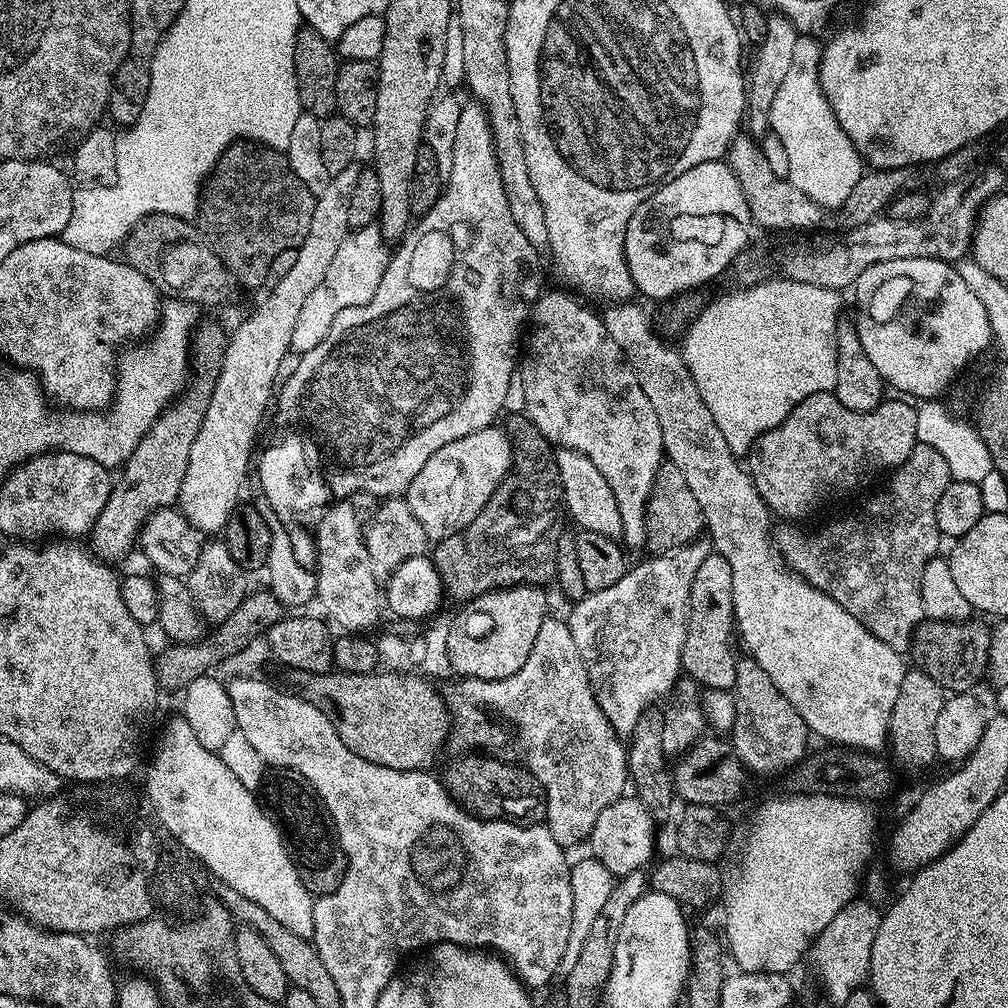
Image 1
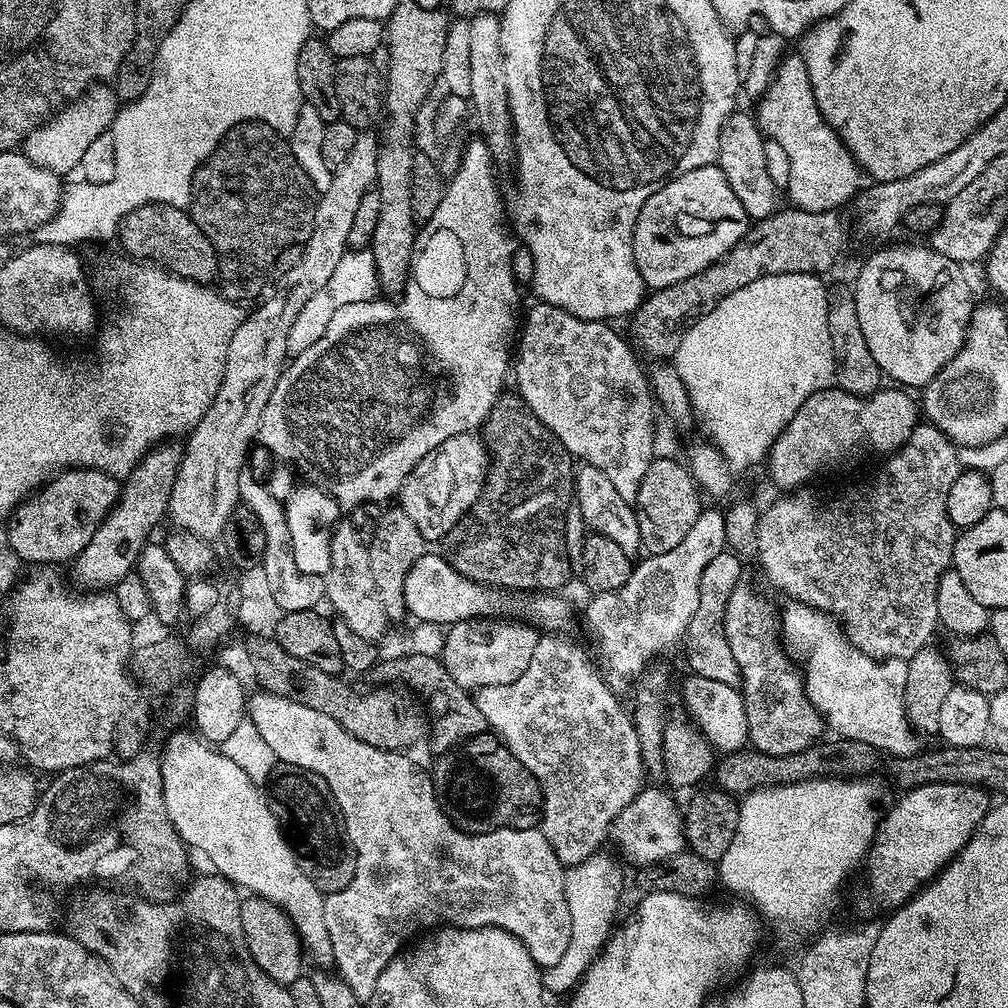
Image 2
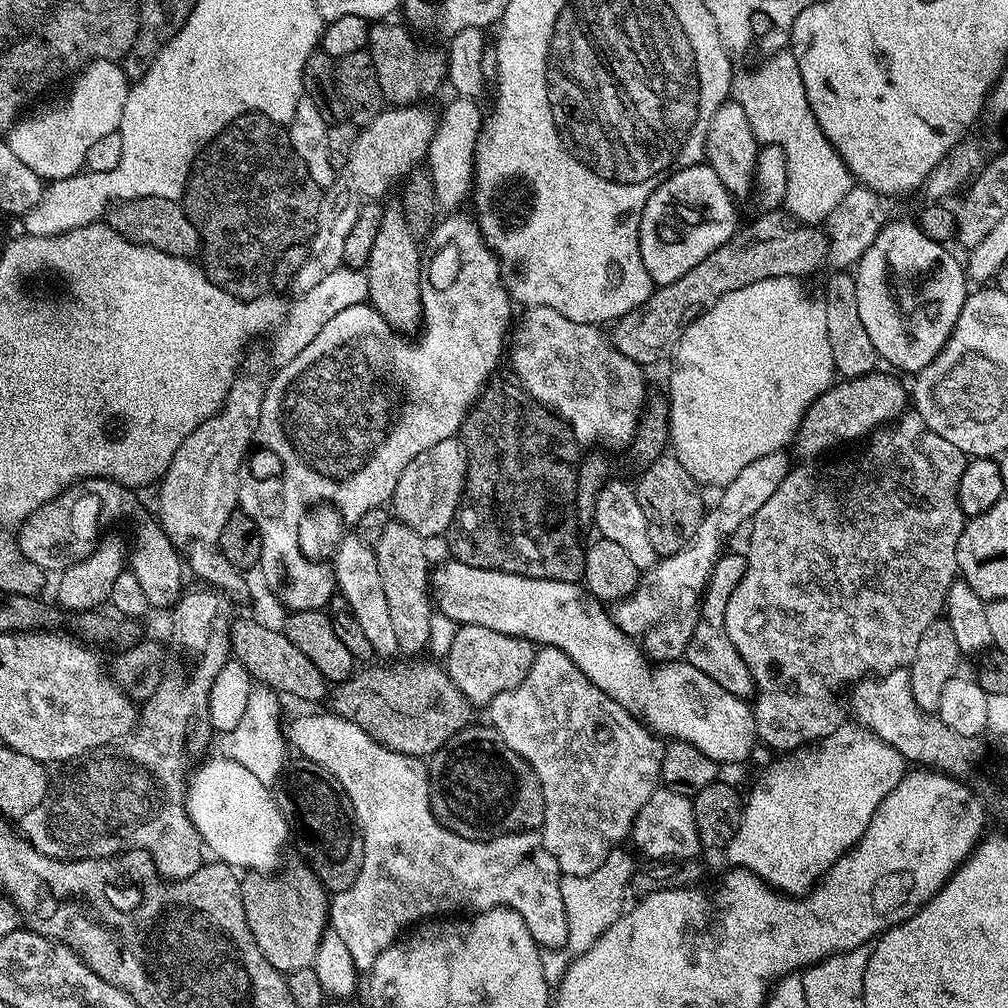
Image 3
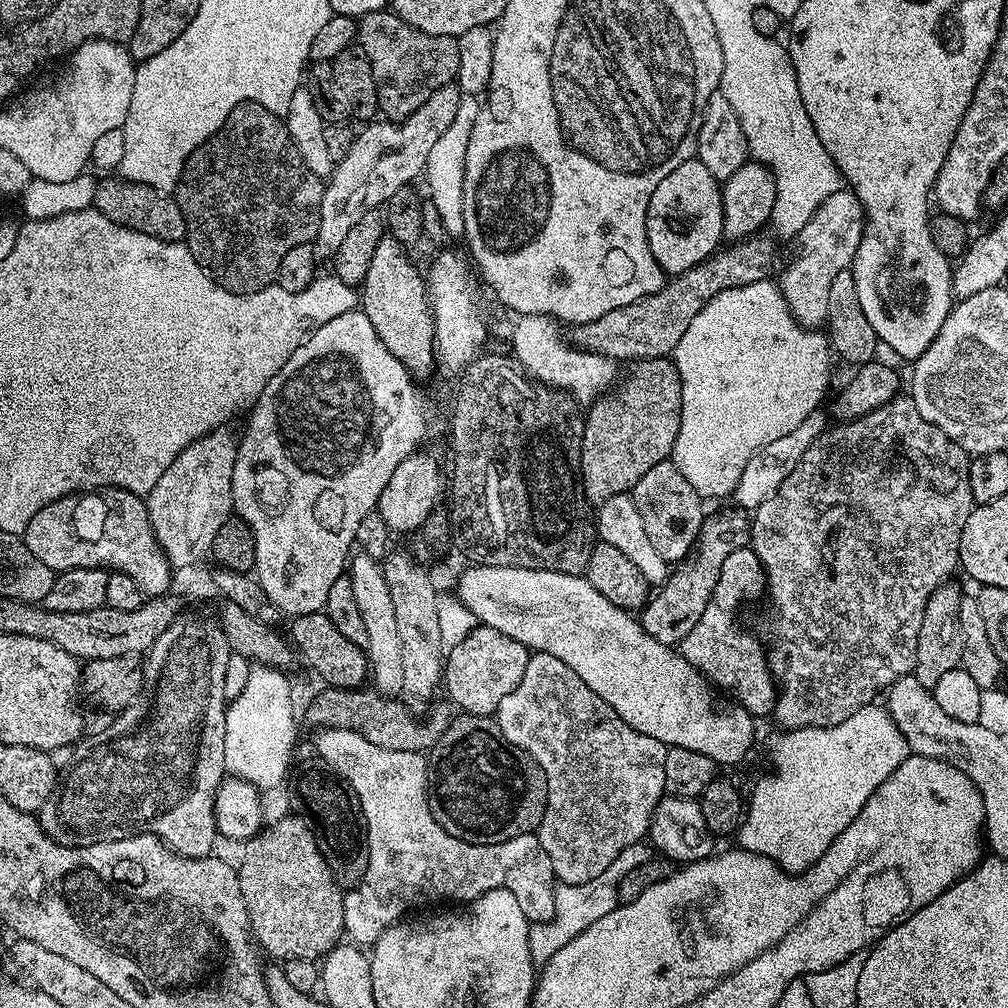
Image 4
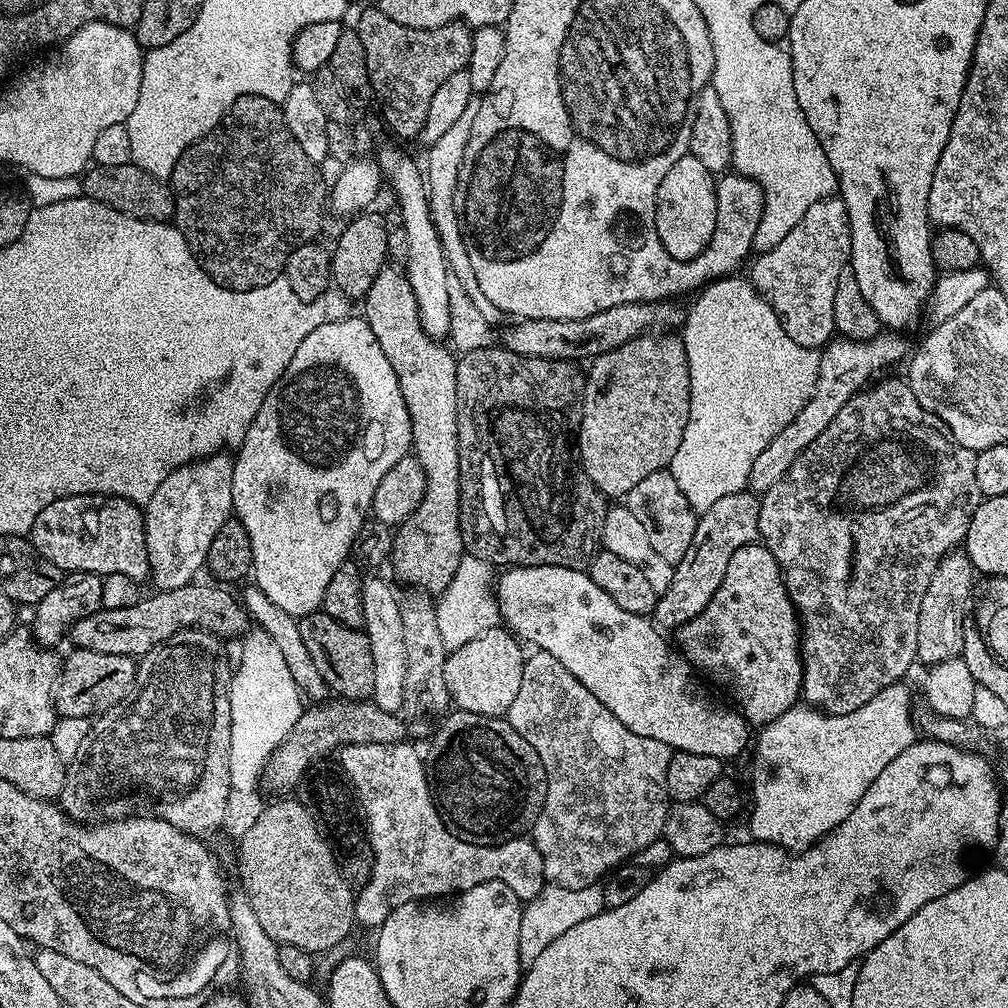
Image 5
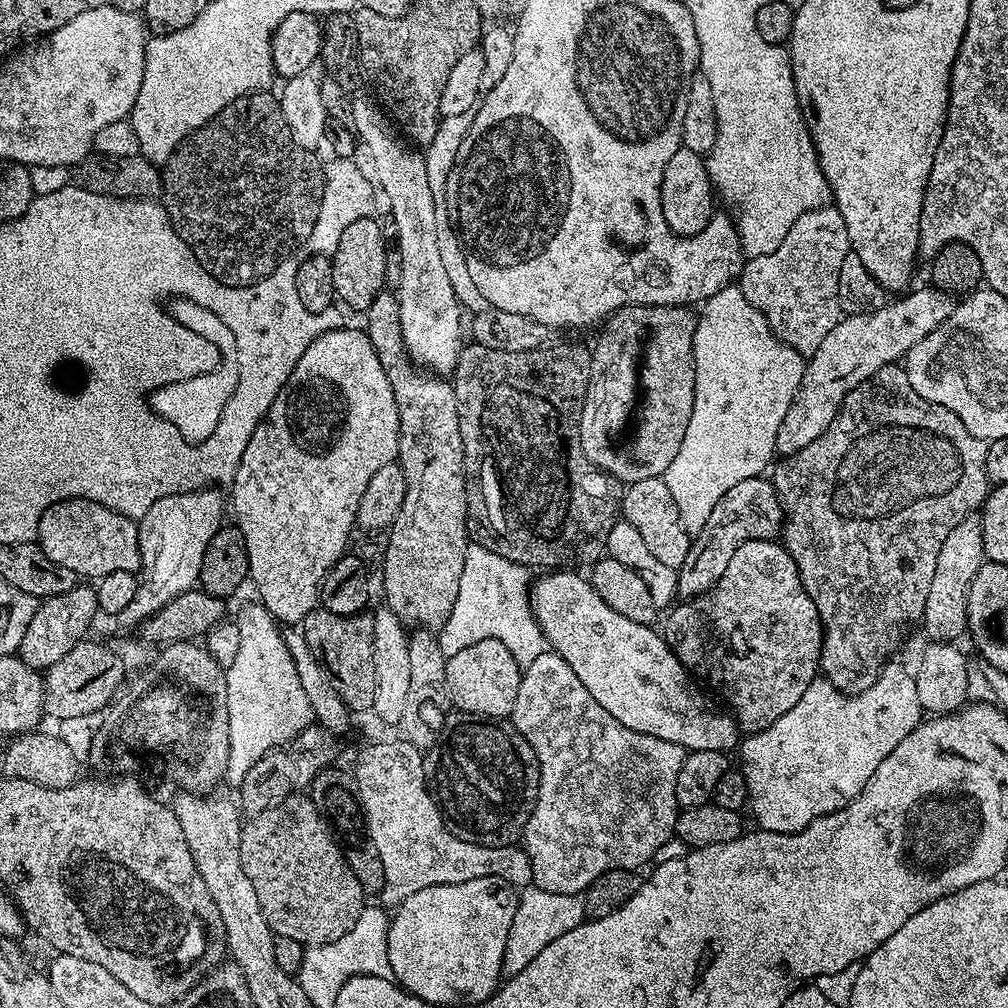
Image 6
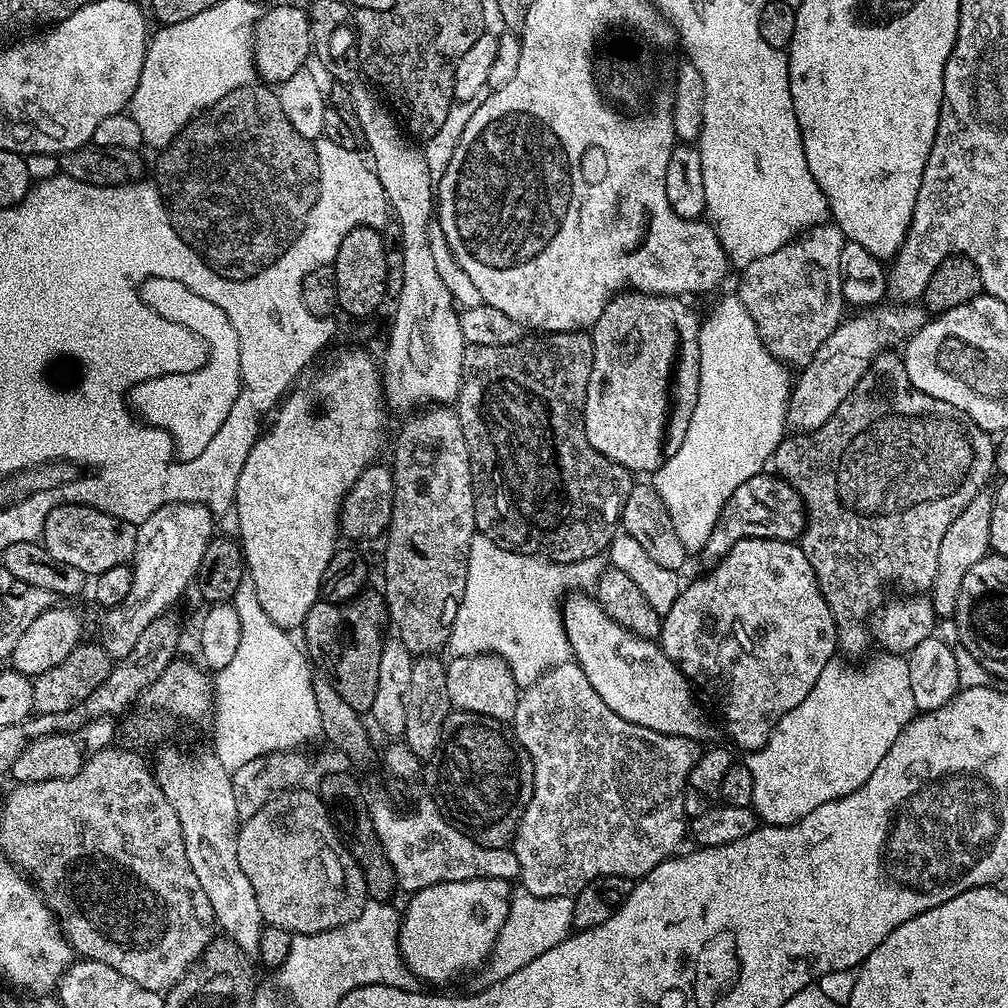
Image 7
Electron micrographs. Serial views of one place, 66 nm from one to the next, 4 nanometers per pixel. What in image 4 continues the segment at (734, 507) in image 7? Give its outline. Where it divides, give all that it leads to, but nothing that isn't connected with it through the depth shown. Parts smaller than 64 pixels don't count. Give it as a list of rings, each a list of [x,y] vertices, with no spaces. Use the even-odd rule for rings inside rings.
[[[743,511],[716,512],[705,519],[700,528],[700,536],[696,539],[694,555],[680,568],[671,573],[664,581],[660,592],[651,597],[639,613],[640,625],[654,638],[654,642],[662,642],[669,646],[678,646],[694,630],[702,610],[706,610],[706,602],[710,602],[710,594],[714,594],[714,586],[718,586],[718,574],[722,570],[722,562],[734,554],[734,550],[745,547],[750,540],[750,520]]]

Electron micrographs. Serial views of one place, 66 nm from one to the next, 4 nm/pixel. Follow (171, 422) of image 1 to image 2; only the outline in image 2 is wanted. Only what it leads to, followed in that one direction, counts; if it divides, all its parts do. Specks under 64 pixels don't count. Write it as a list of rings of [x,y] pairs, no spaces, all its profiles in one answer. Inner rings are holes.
[[[161,442],[142,457],[138,466],[123,481],[120,499],[106,514],[98,530],[94,530],[90,542],[86,542],[86,550],[71,561],[72,576],[84,587],[81,589],[112,590],[118,582],[122,582],[122,578],[133,575],[142,550],[150,543],[148,532],[154,531],[160,519],[168,516],[174,478],[183,457],[184,450],[179,443]]]

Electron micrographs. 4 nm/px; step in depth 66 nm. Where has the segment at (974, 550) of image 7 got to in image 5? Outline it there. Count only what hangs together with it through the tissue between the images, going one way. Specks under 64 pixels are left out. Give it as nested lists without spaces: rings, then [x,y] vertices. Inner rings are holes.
[[[963,550],[950,551],[944,555],[942,562],[938,562],[938,570],[934,570],[934,578],[930,578],[926,594],[922,594],[922,610],[918,610],[916,658],[921,665],[924,663],[924,666],[931,666],[959,657],[962,650],[962,630],[970,616],[977,580],[978,573],[972,567],[967,552]]]

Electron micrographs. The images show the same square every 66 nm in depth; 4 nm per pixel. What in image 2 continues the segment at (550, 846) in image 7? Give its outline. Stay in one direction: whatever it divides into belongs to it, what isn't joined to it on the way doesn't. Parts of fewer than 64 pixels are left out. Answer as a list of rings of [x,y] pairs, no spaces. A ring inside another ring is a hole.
[[[564,634],[541,635],[538,646],[534,646],[534,655],[530,657],[530,666],[526,666],[526,674],[522,674],[518,682],[510,682],[506,686],[486,686],[475,689],[474,699],[478,710],[482,710],[482,718],[486,718],[489,729],[503,740],[504,745],[516,755],[518,762],[522,762],[522,766],[526,766],[526,770],[530,770],[530,774],[534,774],[534,778],[540,784],[540,792],[544,795],[544,807],[538,827],[543,832],[546,842],[550,842],[561,864],[571,866],[601,851],[603,844],[600,843],[609,839],[612,823],[618,818],[618,814],[622,814],[622,810],[626,810],[626,806],[630,806],[630,802],[634,802],[641,788],[645,787],[646,775],[633,717],[627,711],[624,713],[624,708],[616,701],[615,694],[604,685],[603,678],[596,673],[595,666],[588,661],[587,654],[574,641],[567,640]]]

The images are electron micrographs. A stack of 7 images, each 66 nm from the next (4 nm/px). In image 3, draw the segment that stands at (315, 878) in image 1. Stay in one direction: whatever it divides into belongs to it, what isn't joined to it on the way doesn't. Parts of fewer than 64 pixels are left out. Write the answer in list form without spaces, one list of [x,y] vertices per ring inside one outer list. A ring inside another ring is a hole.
[[[303,758],[297,761],[297,764],[289,763],[280,773],[274,788],[276,805],[287,820],[291,835],[300,836],[300,852],[308,859],[307,867],[329,893],[335,894],[354,886],[354,878],[362,870],[360,834],[340,783],[321,764]]]

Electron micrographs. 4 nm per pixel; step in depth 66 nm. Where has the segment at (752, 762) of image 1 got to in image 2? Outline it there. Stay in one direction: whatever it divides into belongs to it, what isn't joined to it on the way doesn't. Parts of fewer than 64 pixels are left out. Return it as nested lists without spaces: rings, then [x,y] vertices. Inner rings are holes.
[[[737,586],[726,598],[724,633],[740,671],[739,689],[746,706],[748,744],[764,755],[798,754],[825,735],[824,718],[809,702],[801,673],[792,669],[793,661],[778,643],[777,621],[764,620],[763,602],[744,587]]]

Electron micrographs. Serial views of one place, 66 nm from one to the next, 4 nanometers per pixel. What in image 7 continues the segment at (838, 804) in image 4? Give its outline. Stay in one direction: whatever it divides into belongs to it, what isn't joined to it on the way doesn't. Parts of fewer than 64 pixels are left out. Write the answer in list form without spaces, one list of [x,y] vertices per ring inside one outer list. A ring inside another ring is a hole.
[[[900,654],[879,655],[873,660],[866,661],[861,668],[847,668],[846,665],[839,664],[839,662],[827,664],[822,670],[822,674],[818,674],[818,682],[814,682],[814,690],[810,690],[810,694],[806,694],[806,698],[802,698],[802,702],[798,702],[798,706],[794,706],[794,710],[790,710],[790,714],[781,718],[778,726],[762,747],[747,755],[744,763],[750,770],[750,778],[754,778],[752,808],[765,825],[796,824],[803,816],[810,814],[810,810],[818,810],[818,806],[822,806],[826,802],[841,800],[846,794],[858,790],[858,786],[862,786],[862,782],[866,782],[866,778],[870,778],[870,774],[874,774],[878,762],[882,762],[882,758],[886,758],[886,750],[890,750],[890,746],[894,746],[894,738],[898,738],[898,734],[902,734],[902,730],[911,722],[912,717],[917,715],[918,709],[914,702],[912,687],[910,687],[910,666],[907,659]]]

